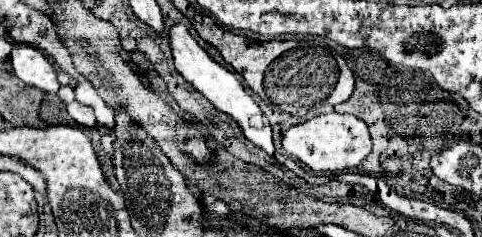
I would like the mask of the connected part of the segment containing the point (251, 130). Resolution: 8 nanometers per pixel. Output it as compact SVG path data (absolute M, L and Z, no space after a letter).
M175 23L175 25L169 27L169 41L171 41L171 51L173 51L173 59L175 59L177 71L199 93L203 93L203 97L207 97L219 111L227 113L233 121L237 121L243 127L243 135L251 143L255 143L257 147L261 147L265 153L273 155L275 153L275 145L273 145L273 139L271 139L269 119L263 115L263 111L259 109L259 105L245 91L245 87L239 83L239 79L231 71L227 71L225 67L221 67L219 63L215 63L213 57L193 39L193 35L187 31L187 27L183 23Z

